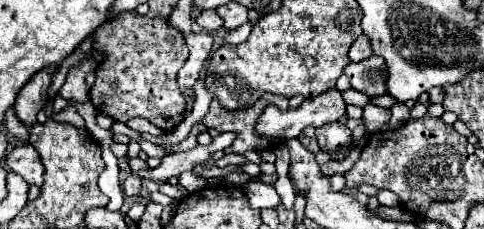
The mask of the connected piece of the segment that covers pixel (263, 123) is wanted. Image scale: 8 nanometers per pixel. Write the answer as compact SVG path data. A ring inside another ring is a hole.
M331 88L313 100L307 98L299 108L289 108L287 112L281 112L277 106L269 106L255 130L259 134L271 136L271 138L281 138L281 140L291 140L297 138L303 128L307 126L323 126L327 122L337 122L339 118L345 116L345 100L337 88Z

